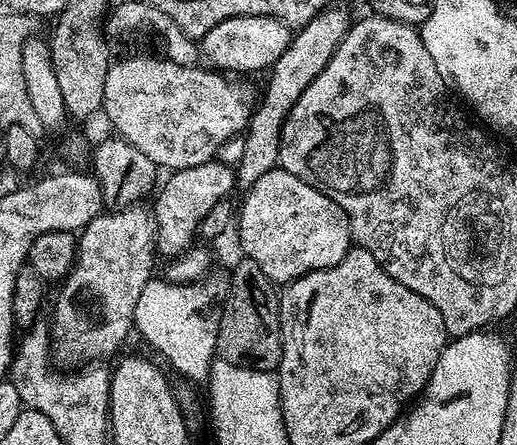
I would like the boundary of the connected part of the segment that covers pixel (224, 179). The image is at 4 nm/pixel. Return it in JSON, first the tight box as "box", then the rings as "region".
{"box":[151,160,235,259],"region":[[[219,160],[199,163],[197,167],[175,169],[156,190],[157,202],[151,205],[153,224],[157,227],[156,252],[165,259],[180,257],[186,249],[194,244],[199,223],[203,223],[203,215],[215,207],[215,203],[228,198],[235,189],[234,166],[225,165]]]}

